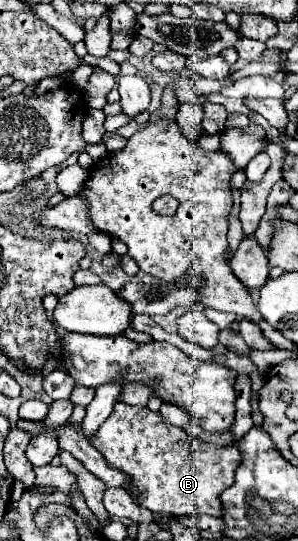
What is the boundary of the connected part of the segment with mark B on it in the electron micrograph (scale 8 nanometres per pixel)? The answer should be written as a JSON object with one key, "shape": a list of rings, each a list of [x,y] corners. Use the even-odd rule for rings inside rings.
{"shape":[[[117,402],[117,406],[113,408],[111,416],[101,424],[101,428],[97,430],[97,434],[93,436],[91,444],[103,454],[103,458],[107,460],[109,466],[117,468],[117,470],[123,470],[125,474],[129,474],[132,480],[132,485],[128,488],[130,494],[134,494],[140,500],[140,505],[143,508],[149,508],[151,512],[165,512],[165,514],[171,514],[171,516],[189,516],[189,514],[209,514],[209,516],[221,516],[221,502],[217,500],[217,496],[221,494],[221,490],[229,488],[229,484],[233,484],[233,476],[235,476],[235,470],[239,468],[241,464],[241,452],[235,444],[231,446],[225,446],[225,448],[215,448],[215,446],[209,446],[205,442],[199,442],[195,438],[191,438],[183,428],[177,428],[177,426],[171,426],[171,424],[165,424],[161,414],[159,412],[151,412],[147,408],[139,408],[139,406],[129,406],[129,404],[123,404],[123,402]]]}

